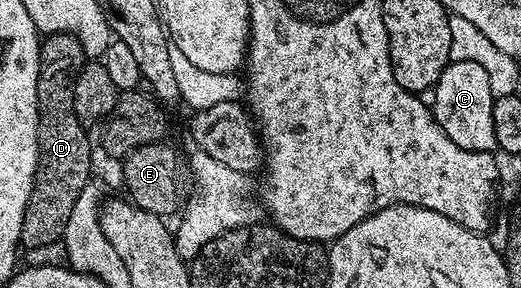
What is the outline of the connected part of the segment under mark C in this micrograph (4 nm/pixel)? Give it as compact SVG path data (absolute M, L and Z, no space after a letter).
M451 61L442 70L431 96L432 116L438 122L438 126L442 126L446 138L454 142L454 146L462 146L462 150L475 152L497 151L492 113L494 97L490 90L490 78L486 78L486 70L482 70L478 62Z

